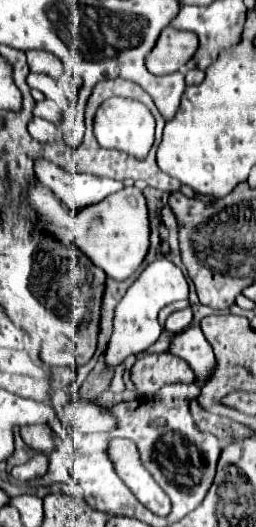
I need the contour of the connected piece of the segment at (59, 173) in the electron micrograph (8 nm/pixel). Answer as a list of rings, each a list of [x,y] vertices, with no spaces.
[[[38,160],[34,172],[38,180],[42,180],[42,184],[46,184],[46,188],[50,188],[72,212],[78,212],[88,204],[100,202],[108,194],[124,188],[118,180],[66,172],[66,168],[50,160]]]

